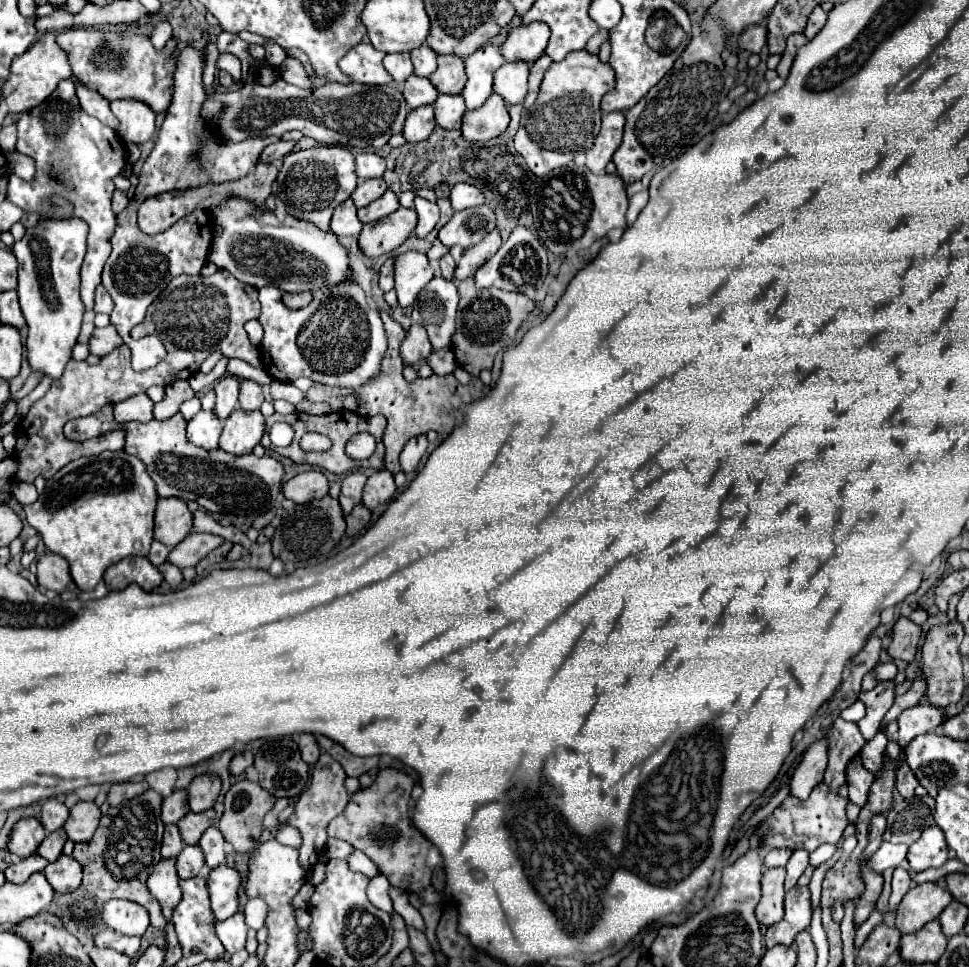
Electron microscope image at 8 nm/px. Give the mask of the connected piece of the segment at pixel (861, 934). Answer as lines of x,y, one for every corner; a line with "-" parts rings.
871,916
859,930
856,930
854,947
856,950
863,945
869,934
873,932
873,928
877,926
877,924
881,924
883,922
883,916

